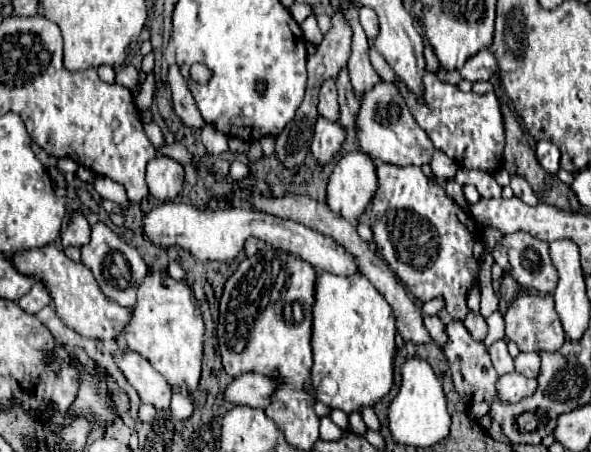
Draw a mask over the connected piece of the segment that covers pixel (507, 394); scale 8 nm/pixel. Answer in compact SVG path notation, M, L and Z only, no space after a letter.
M509 373L499 377L497 381L497 393L503 401L509 403L517 403L523 397L533 395L533 391L537 391L537 379L527 379L521 373Z

